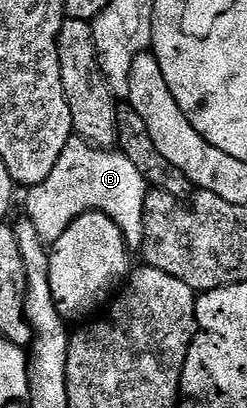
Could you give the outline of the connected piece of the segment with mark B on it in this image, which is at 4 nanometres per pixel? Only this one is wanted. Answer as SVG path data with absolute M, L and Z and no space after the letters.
M74 137L67 141L67 145L63 145L63 153L59 153L59 161L55 161L55 169L51 169L51 177L47 177L47 181L39 185L28 188L26 195L29 196L25 199L24 214L35 225L41 240L47 245L52 245L55 241L59 241L59 237L63 237L65 230L80 215L88 211L98 211L111 217L111 221L119 225L125 238L126 248L137 249L143 241L143 209L146 194L147 181L143 173L139 173L139 169L135 169L135 165L131 165L131 161L127 161L127 157L121 154L120 150L94 147L85 139Z

